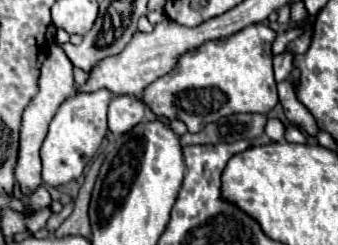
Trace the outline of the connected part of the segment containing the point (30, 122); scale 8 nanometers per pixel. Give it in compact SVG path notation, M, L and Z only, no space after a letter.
M58 43L50 45L48 57L40 67L40 77L38 77L38 93L34 99L30 99L24 115L22 115L22 129L20 129L20 151L18 151L18 163L16 163L16 181L20 185L20 191L24 195L24 203L30 201L32 193L42 185L42 163L40 163L40 147L42 139L46 137L48 123L54 117L54 111L60 107L60 103L70 97L76 91L74 83L74 65L70 59L66 59L66 53Z

